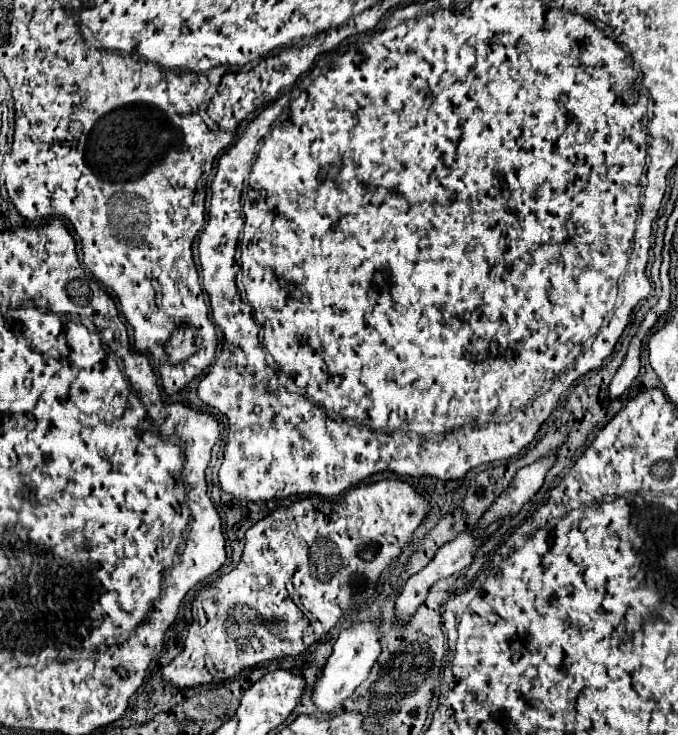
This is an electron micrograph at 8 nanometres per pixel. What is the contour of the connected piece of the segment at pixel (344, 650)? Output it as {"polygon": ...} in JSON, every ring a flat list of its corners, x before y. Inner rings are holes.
{"polygon":[[366,619,354,627,348,627,340,631,336,643,334,643,334,653,330,655,320,681,314,685,312,691,312,701,322,709,322,711,332,711,336,709,344,699,348,699,354,689,368,677,374,661,378,659,382,645,380,645,380,627,382,619]]}

